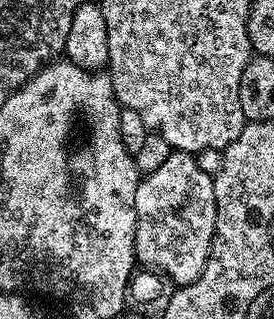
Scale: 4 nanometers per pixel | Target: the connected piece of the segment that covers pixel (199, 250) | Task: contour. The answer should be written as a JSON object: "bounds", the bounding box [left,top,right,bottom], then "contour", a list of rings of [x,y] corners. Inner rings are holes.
{"bounds":[134,150,215,285],"contour":[[[171,150],[160,169],[139,178],[134,258],[143,268],[168,276],[176,285],[196,281],[210,256],[215,225],[214,176],[200,169],[191,152]]]}

